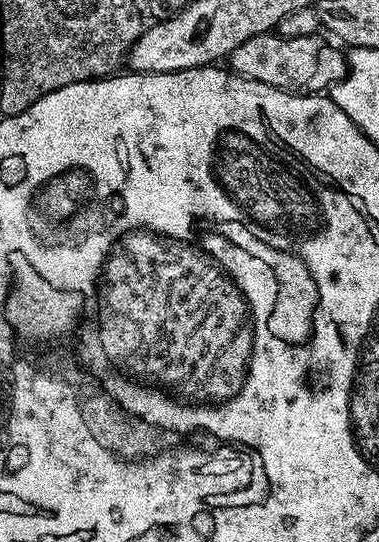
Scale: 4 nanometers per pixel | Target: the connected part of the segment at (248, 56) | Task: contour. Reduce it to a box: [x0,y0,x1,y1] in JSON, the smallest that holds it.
[231,33,349,93]

